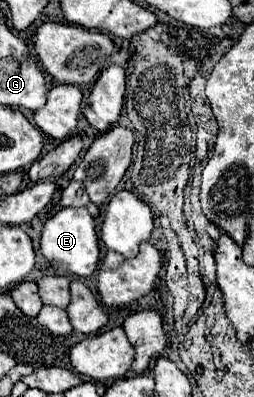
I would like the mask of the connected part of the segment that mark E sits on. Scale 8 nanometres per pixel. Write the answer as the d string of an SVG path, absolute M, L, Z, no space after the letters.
M75 207L61 209L43 227L41 253L45 255L49 263L59 263L71 275L79 275L79 277L93 275L93 271L99 267L99 261L101 261L95 219L83 207L81 209L75 209Z

